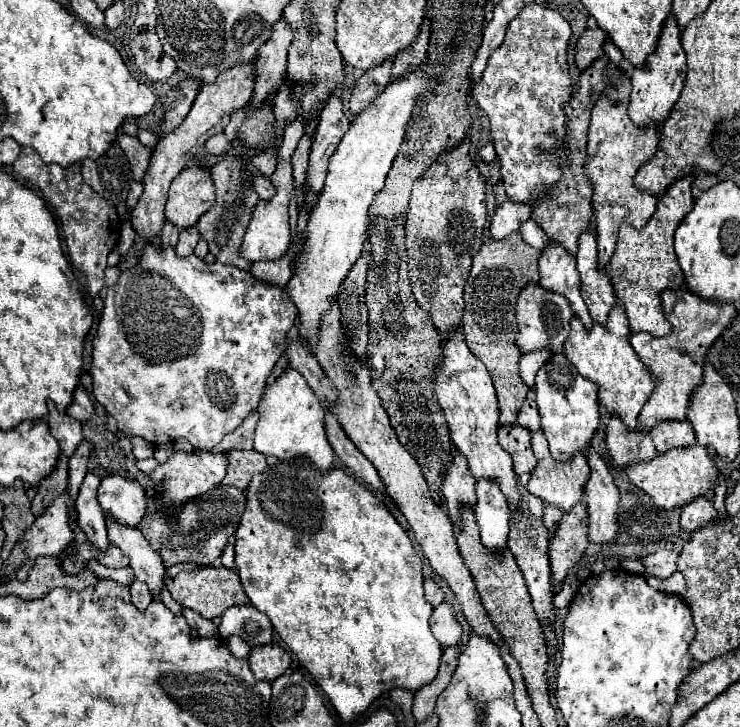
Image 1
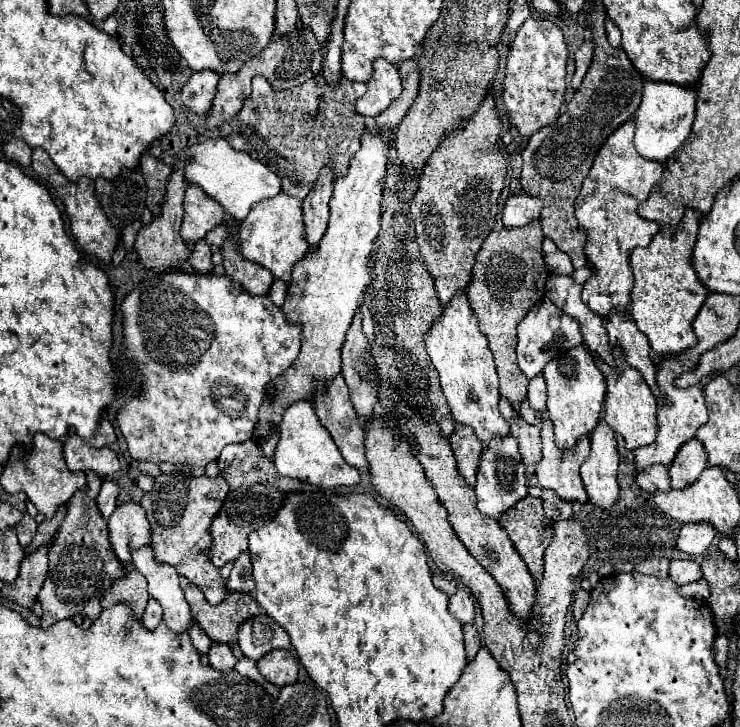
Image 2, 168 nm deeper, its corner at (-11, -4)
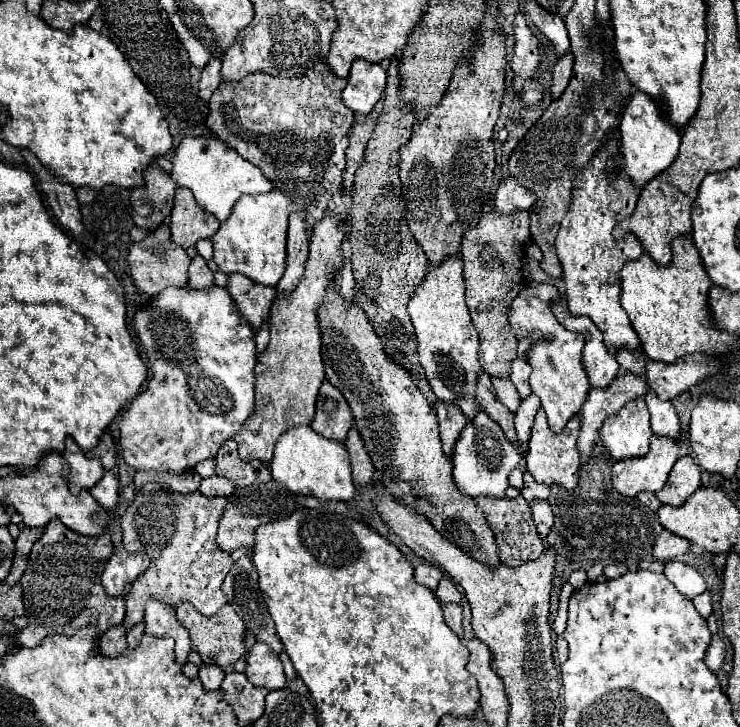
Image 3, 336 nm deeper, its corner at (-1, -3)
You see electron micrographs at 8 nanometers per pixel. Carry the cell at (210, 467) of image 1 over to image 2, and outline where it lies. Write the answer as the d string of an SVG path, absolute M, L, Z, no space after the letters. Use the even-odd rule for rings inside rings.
M160 475L154 479L154 489L146 493L140 505L146 511L146 517L152 527L152 549L154 559L158 563L172 565L180 577L196 585L206 601L212 605L222 603L228 595L226 579L210 561L210 547L212 547L212 533L210 525L216 513L222 507L222 501L228 495L228 483L224 477L184 477L184 475Z

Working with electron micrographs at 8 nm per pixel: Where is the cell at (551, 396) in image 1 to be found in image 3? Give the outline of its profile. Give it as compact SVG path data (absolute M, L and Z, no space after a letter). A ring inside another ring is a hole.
M530 284L528 288L522 288L510 304L510 324L516 330L516 336L526 336L524 340L532 342L532 348L526 352L528 362L532 364L530 388L540 396L548 426L554 434L562 432L566 422L580 412L590 392L590 382L582 364L584 336L562 328L550 310L550 302L558 300L558 294L558 288L552 284Z

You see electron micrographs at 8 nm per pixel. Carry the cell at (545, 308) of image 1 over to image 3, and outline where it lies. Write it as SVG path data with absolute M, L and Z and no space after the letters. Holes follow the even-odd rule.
M520 356L512 362L512 374L510 374L510 380L516 386L520 398L526 398L530 394L528 378L530 378L530 364L528 364L526 356Z

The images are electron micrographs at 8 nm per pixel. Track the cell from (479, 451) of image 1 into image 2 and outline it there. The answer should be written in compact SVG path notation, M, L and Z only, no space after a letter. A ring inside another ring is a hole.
M460 291L456 297L452 297L442 315L436 317L428 327L424 341L432 365L440 375L442 393L450 405L454 421L472 427L482 443L488 443L494 435L506 437L510 433L510 427L498 411L500 393L494 359L488 349L488 339L480 331L478 319L470 309L466 291Z

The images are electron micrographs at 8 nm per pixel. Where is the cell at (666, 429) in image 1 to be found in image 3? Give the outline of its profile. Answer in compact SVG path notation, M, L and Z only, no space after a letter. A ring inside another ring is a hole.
M682 456L676 460L664 488L656 494L662 504L682 506L684 500L700 486L700 468L692 456Z

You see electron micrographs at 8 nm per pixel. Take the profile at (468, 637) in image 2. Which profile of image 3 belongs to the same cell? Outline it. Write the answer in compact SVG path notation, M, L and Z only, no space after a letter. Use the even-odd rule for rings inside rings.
M442 604L446 624L458 634L458 638L464 638L464 628L462 628L462 606L454 604Z

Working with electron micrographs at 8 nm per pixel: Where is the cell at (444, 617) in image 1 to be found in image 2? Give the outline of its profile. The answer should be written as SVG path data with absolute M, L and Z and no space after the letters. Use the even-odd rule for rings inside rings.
M460 587L452 597L450 597L450 603L448 603L448 611L462 623L474 623L474 599L470 595L468 589Z

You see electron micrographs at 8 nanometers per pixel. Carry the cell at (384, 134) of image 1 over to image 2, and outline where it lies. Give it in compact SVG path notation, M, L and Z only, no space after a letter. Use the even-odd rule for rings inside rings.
M366 131L366 133L364 133L364 137L362 137L362 147L360 147L360 151L352 157L350 167L348 167L348 175L334 181L334 193L332 193L332 199L330 199L328 229L326 229L326 233L324 233L324 237L322 237L316 253L308 253L308 255L300 261L300 265L296 265L296 269L292 271L292 281L290 281L290 285L288 285L288 295L286 295L282 313L286 315L286 319L288 319L290 323L302 325L302 347L300 347L300 355L298 355L298 359L294 361L294 365L292 365L288 371L284 371L278 379L274 379L274 381L268 385L268 389L266 389L264 405L262 405L262 409L260 409L260 419L258 419L258 425L256 425L256 429L254 429L254 437L252 437L252 441L256 441L256 443L264 441L268 435L272 435L274 431L278 431L280 421L282 421L282 413L284 413L292 403L296 403L296 401L300 401L300 399L312 401L312 399L314 399L314 393L324 391L324 383L326 383L326 381L332 381L332 379L340 373L340 349L342 349L342 345L344 345L344 335L346 335L346 331L348 331L348 327L350 327L350 323L352 323L352 317L354 317L356 309L358 309L358 301L360 301L366 285L370 283L370 267L368 267L368 263L370 263L372 243L374 243L374 239L376 239L376 235L378 235L378 231L380 231L380 199L382 199L382 187L384 187L384 177L386 177L386 165L388 165L388 151L386 151L386 147L388 147L388 137L390 137L390 135L392 135L392 133L380 135L380 133L376 133L376 131Z

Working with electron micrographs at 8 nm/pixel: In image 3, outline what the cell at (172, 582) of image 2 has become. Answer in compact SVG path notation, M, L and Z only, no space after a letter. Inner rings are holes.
M148 600L146 602L146 612L144 612L144 622L146 622L146 634L166 638L172 636L176 640L176 656L178 662L184 664L188 660L188 654L192 650L190 636L182 624L178 624L174 608L170 604L162 604L162 600Z

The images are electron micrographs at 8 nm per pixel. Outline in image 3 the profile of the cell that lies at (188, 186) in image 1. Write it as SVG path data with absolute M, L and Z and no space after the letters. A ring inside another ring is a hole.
M178 188L174 196L174 208L170 216L170 230L174 244L184 250L194 246L202 238L210 238L218 230L220 222L198 206L188 188Z

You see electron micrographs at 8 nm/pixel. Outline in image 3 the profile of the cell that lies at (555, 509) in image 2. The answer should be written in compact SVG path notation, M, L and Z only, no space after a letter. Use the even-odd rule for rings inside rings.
M524 472L524 488L522 488L522 496L532 504L534 500L548 500L550 498L550 488L548 486L544 486L544 484L538 484L538 482L534 482L534 478L528 474L528 472Z

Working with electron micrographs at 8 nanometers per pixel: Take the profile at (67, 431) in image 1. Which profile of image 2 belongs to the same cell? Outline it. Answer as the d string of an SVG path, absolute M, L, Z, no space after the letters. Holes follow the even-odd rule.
M70 429L70 435L66 437L64 457L72 473L94 471L98 477L108 477L120 469L120 461L112 449L94 449L92 445L86 445L82 437L74 435L74 429Z

